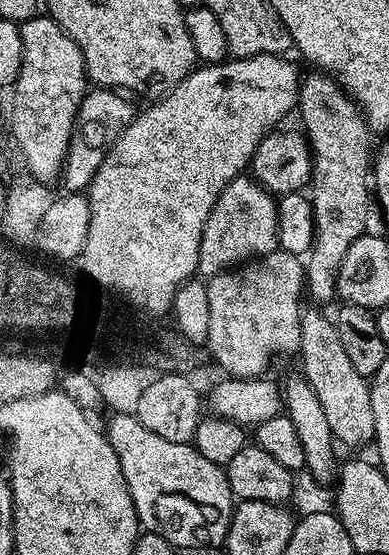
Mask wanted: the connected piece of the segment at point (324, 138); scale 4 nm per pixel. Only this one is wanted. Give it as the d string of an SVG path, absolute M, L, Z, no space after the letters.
M311 71L302 78L298 113L303 120L302 132L311 147L309 196L315 216L315 242L305 257L305 289L312 302L334 302L337 275L341 263L345 263L345 254L369 229L367 216L371 205L373 209L373 134L354 99L334 77L322 71Z

